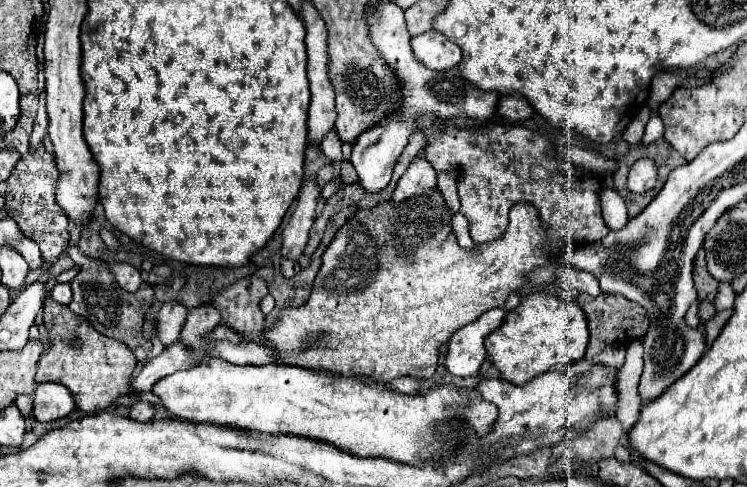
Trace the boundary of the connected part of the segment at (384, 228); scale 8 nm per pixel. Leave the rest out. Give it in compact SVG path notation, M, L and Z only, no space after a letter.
M439 192L407 200L401 206L381 202L371 210L357 210L325 250L309 300L297 308L285 308L273 328L265 332L265 342L275 348L279 364L371 378L381 384L399 376L429 378L437 368L439 346L453 332L477 320L485 310L503 306L513 290L529 284L525 278L527 272L553 262L543 250L545 240L547 234L539 214L527 202L513 204L509 210L509 228L503 238L475 246L473 252L457 244L451 232L451 216Z

